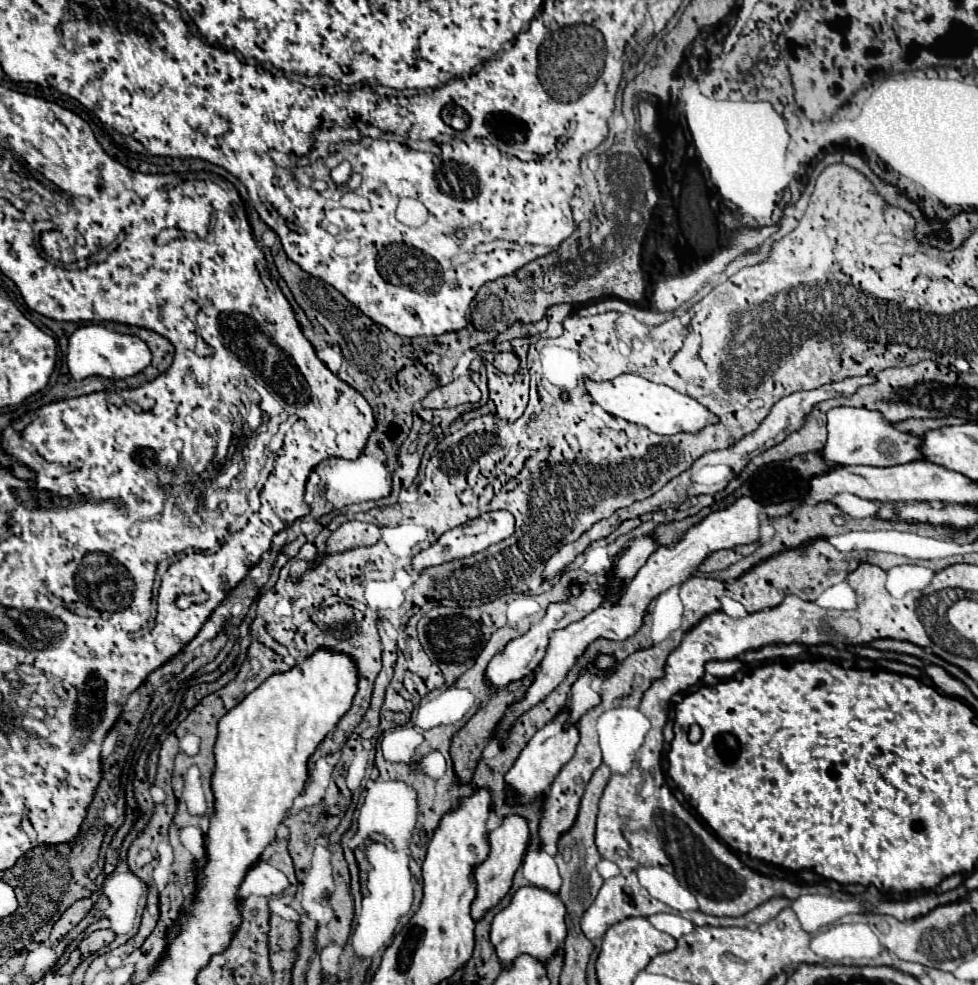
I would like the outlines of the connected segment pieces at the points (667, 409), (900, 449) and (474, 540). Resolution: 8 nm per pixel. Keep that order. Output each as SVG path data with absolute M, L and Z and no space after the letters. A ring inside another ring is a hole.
M620 375L612 381L602 381L602 383L586 381L586 389L592 395L592 399L602 409L606 409L610 415L622 417L622 419L642 425L642 427L648 427L650 431L654 431L658 435L676 435L680 431L696 433L696 431L704 429L706 425L718 423L718 417L714 413L710 413L702 403L692 399L690 395L682 395L682 393L674 391L672 387L652 383L638 375Z
M838 407L828 411L828 443L822 449L822 457L834 465L902 465L922 459L922 437L898 431L880 411Z
M492 511L492 513L484 513L482 517L470 521L470 525L462 525L458 529L452 529L450 533L444 533L430 549L420 551L414 559L412 559L412 567L416 571L424 571L436 565L444 565L450 561L458 561L464 557L470 557L474 553L480 553L484 549L488 549L490 545L508 539L514 533L514 517L508 511Z

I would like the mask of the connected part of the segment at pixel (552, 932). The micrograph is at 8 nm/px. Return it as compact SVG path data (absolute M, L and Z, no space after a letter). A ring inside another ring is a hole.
M520 887L506 909L498 911L492 919L492 931L490 941L504 965L510 965L518 953L530 953L532 957L542 957L542 961L550 959L554 955L554 949L560 949L564 937L566 937L566 923L564 923L564 903L558 899L558 895L540 889L540 887Z

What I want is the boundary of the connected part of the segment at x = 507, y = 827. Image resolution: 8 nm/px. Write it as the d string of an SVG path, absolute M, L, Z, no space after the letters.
M508 815L504 817L498 827L490 833L490 855L488 859L478 865L478 869L474 871L476 881L478 881L478 897L472 905L472 913L474 919L478 921L478 917L482 917L482 913L486 913L486 909L494 907L510 889L512 885L512 877L516 873L516 869L520 867L526 847L528 847L528 839L530 839L530 829L528 829L528 819L522 815Z

